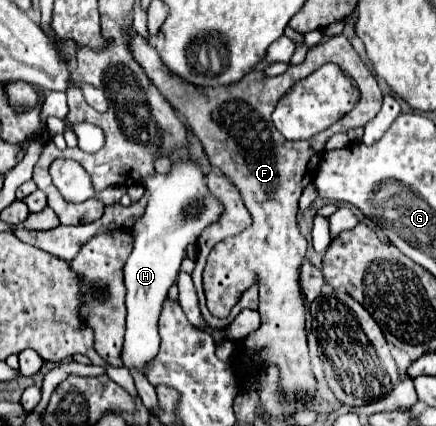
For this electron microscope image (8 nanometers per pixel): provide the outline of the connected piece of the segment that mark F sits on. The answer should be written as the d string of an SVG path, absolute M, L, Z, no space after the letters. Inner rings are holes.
M131 26L123 28L123 34L129 44L129 52L139 62L139 66L147 72L147 78L159 88L161 96L177 110L179 116L187 122L193 134L201 140L203 150L213 168L219 168L239 190L247 210L253 216L253 226L245 232L221 240L209 254L207 266L203 272L205 282L227 282L227 284L257 284L259 288L258 312L261 317L260 327L249 334L242 341L243 354L249 356L249 368L237 366L235 370L241 372L239 382L245 384L253 374L259 373L261 368L273 364L279 370L279 384L281 394L285 400L295 400L297 410L303 410L307 400L313 402L315 398L315 378L311 370L311 356L307 348L307 330L305 330L305 306L303 294L299 288L299 268L305 258L307 240L297 228L297 202L305 184L311 182L317 164L323 156L325 142L329 136L337 132L347 132L349 128L365 126L369 120L377 116L383 104L383 92L379 82L367 68L367 64L359 58L351 42L339 34L329 38L327 42L311 48L307 58L299 66L289 66L289 70L281 76L265 76L263 70L255 70L237 84L227 88L215 88L209 92L199 92L199 88L185 84L181 78L171 74L155 48ZM333 62L345 74L349 74L361 92L359 104L337 124L327 128L323 134L311 140L289 142L277 130L273 130L271 112L277 100L297 82L303 80L307 74L315 72L323 64ZM257 354L255 360L251 356Z

